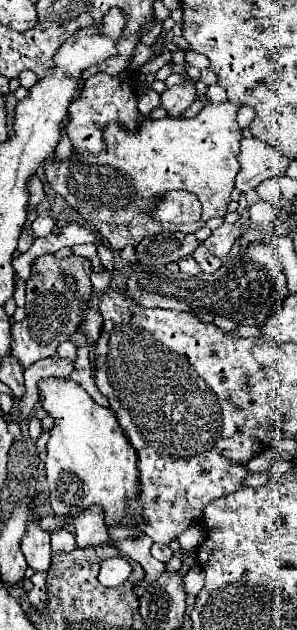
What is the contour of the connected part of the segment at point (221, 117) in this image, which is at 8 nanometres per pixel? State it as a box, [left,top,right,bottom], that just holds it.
[46,103,240,251]

